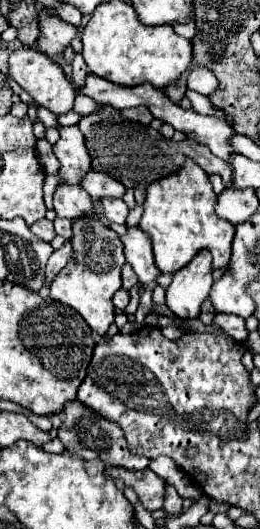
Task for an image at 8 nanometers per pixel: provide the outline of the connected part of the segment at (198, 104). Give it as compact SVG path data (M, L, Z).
M187 90L185 95L190 100L192 109L194 111L202 115L210 115L217 117L219 119L225 120L229 124L232 123L233 119L229 115L212 106L208 96L201 95L191 90Z

